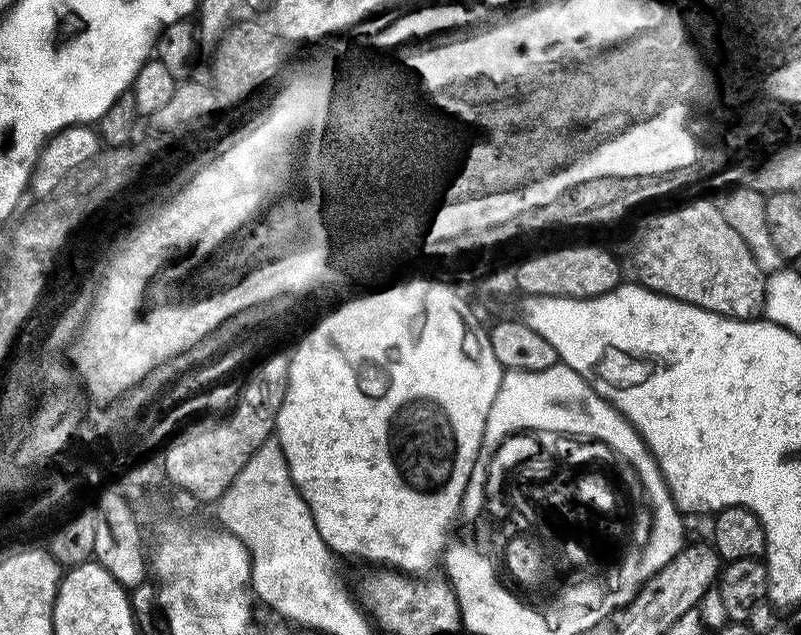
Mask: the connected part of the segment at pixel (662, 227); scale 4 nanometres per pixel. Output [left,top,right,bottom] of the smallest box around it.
[637,199,765,320]

